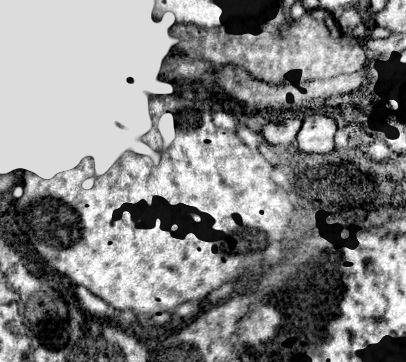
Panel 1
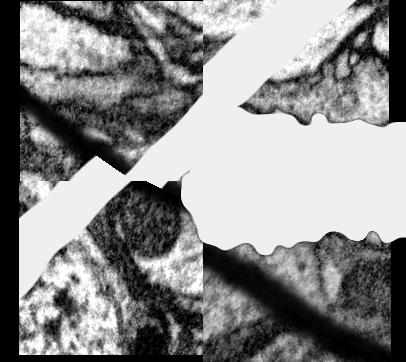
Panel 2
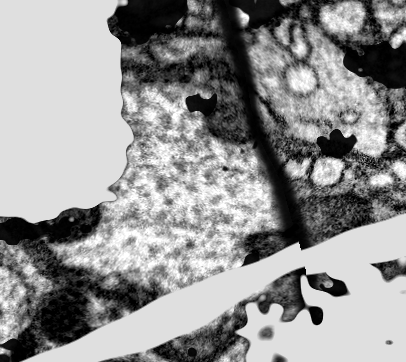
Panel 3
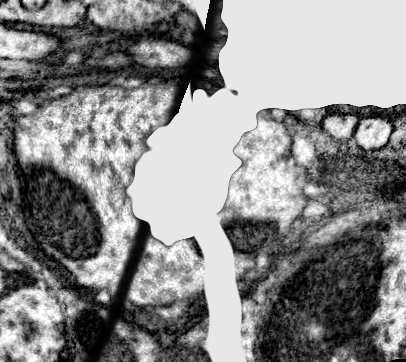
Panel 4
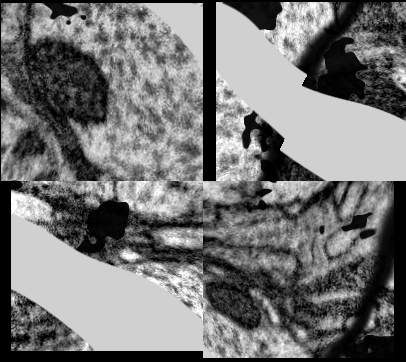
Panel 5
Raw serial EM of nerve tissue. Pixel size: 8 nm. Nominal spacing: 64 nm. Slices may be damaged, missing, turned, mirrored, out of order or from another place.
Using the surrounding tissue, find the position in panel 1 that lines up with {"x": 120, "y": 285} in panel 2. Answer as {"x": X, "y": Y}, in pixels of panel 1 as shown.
{"x": 17, "y": 270}

